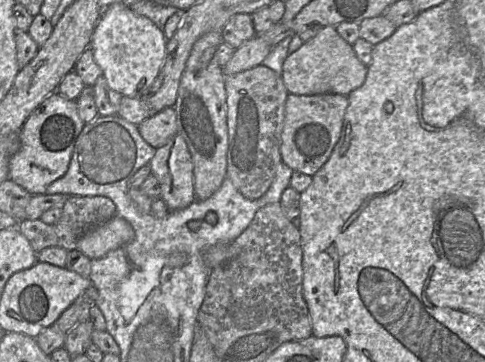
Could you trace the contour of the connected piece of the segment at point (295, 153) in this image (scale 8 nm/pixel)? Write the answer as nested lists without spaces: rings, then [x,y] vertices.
[[[289,93],[281,135],[282,161],[294,171],[314,176],[329,159],[343,127],[348,98],[341,94],[295,95]]]

